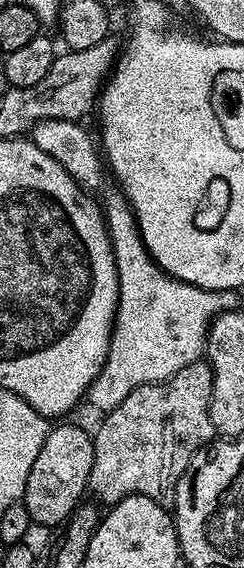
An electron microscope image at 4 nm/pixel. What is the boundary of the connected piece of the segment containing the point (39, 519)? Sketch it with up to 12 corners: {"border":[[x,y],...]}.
{"border":[[50,426],[23,502],[38,528],[60,528],[86,498],[92,434]]}

